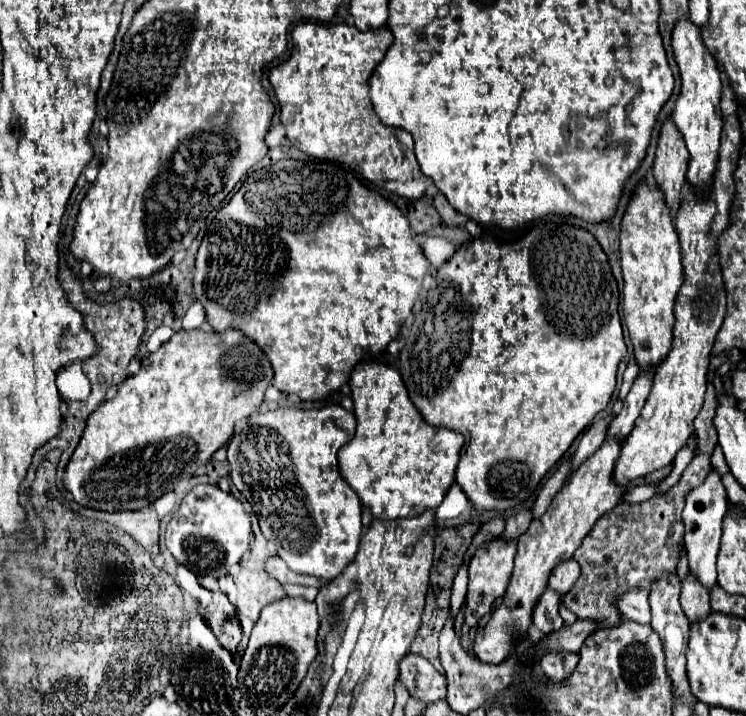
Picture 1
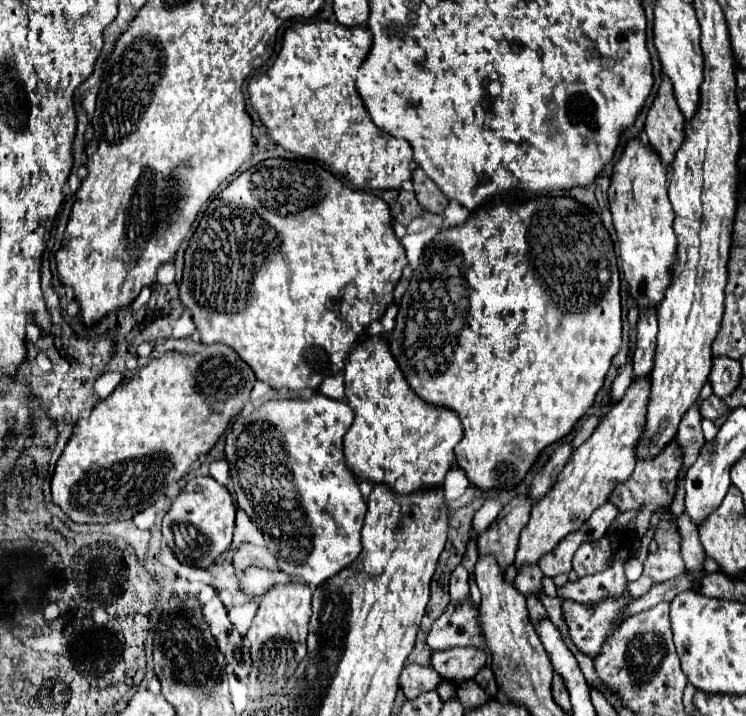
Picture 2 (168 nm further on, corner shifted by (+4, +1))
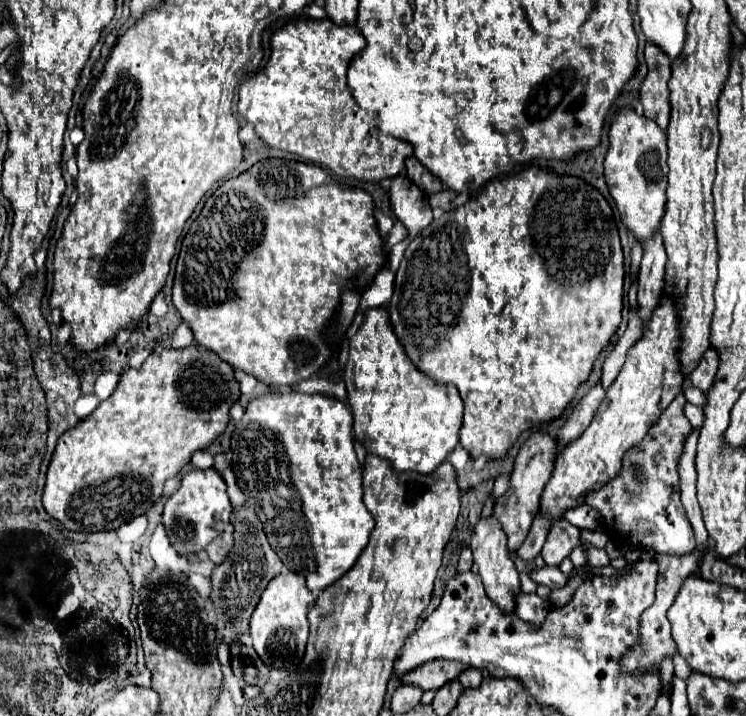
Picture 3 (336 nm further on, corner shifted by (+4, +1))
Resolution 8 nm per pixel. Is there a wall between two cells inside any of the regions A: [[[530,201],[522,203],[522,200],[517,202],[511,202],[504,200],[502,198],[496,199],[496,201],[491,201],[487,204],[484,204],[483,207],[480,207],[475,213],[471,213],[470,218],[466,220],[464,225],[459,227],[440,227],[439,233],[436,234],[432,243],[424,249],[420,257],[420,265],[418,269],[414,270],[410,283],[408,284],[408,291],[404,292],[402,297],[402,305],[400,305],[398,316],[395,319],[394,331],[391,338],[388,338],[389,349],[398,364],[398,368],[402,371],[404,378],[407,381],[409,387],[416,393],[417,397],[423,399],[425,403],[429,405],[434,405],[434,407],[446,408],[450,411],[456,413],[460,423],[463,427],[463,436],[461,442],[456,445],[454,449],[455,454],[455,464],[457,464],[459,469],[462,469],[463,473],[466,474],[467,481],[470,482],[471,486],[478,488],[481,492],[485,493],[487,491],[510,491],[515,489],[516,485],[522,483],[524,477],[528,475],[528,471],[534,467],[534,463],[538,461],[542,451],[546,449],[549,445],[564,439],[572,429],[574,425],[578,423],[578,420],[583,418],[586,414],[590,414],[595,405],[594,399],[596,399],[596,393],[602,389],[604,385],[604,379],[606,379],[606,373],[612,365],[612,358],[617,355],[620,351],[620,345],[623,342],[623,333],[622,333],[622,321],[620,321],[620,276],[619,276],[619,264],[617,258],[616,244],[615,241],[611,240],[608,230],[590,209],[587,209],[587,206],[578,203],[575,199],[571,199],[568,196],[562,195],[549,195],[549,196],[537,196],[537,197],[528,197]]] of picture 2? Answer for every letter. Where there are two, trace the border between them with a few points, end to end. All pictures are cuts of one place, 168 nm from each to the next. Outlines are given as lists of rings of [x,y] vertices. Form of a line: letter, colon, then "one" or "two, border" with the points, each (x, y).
A: one

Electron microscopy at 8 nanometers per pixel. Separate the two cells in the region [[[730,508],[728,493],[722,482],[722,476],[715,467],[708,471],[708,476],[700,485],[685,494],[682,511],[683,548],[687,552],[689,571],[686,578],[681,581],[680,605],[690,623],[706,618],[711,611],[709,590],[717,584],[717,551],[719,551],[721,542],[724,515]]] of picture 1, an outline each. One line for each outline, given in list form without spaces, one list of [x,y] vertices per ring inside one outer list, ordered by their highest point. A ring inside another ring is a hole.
[[[715,467],[708,471],[708,476],[700,485],[685,494],[682,511],[682,522],[684,523],[683,548],[687,552],[689,571],[693,572],[698,581],[708,590],[711,590],[717,584],[717,551],[719,551],[721,542],[724,515],[730,508],[728,493],[722,482],[722,476]]]
[[[688,571],[681,581],[680,605],[690,623],[706,618],[711,611],[710,592],[698,581],[695,574]]]

